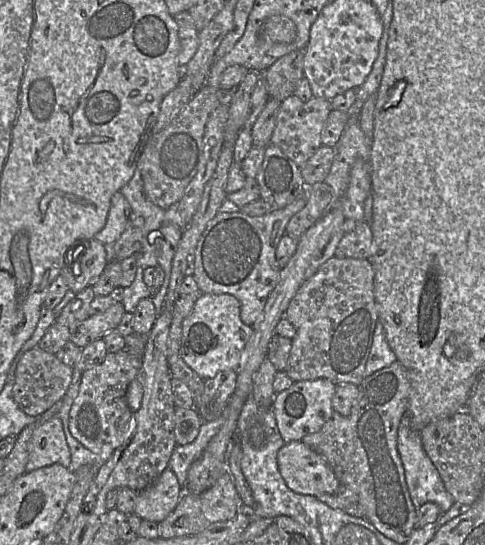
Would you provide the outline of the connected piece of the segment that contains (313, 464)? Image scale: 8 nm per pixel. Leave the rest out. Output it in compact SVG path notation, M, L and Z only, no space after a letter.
M303 441L286 443L277 460L284 481L294 492L312 496L335 494L341 485L327 460Z

